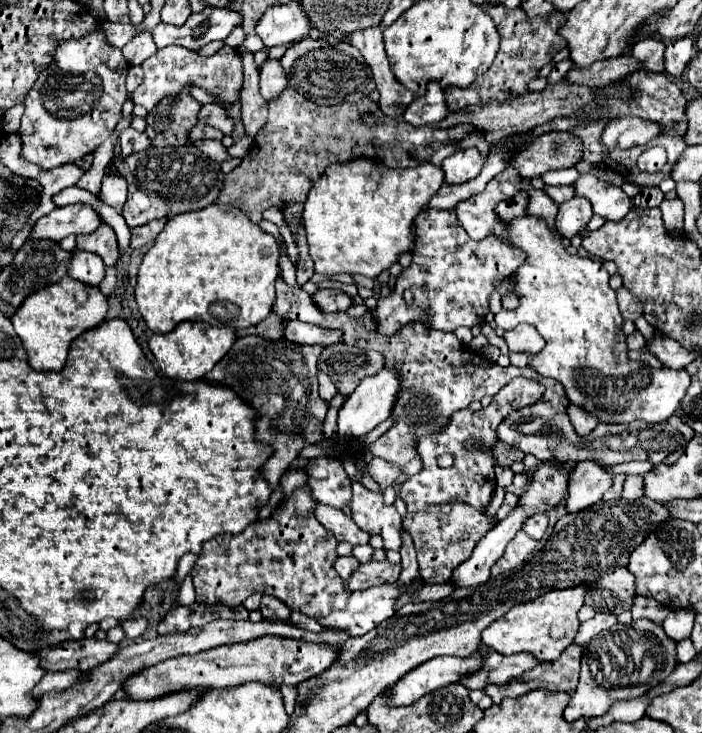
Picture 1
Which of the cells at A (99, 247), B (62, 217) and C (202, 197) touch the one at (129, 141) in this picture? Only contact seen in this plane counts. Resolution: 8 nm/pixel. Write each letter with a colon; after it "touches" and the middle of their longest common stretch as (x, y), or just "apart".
A: apart
B: apart
C: touches (136, 152)

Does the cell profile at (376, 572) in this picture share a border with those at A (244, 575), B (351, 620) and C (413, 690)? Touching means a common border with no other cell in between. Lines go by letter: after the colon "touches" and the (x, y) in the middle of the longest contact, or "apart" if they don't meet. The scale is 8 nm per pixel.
A: touches (346, 587)
B: touches (374, 586)
C: apart

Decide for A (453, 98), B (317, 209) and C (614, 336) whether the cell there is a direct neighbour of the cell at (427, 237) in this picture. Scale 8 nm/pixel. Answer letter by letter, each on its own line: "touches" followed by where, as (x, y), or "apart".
A: apart
B: touches (411, 228)
C: touches (488, 235)

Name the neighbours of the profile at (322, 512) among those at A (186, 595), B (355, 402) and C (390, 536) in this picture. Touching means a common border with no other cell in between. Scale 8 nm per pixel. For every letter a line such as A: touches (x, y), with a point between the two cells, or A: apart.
A: apart
B: apart
C: touches (359, 526)

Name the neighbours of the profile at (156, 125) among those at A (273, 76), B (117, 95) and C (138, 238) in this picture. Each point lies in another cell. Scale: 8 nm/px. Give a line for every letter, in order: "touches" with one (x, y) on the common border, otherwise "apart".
A: apart
B: apart
C: apart

